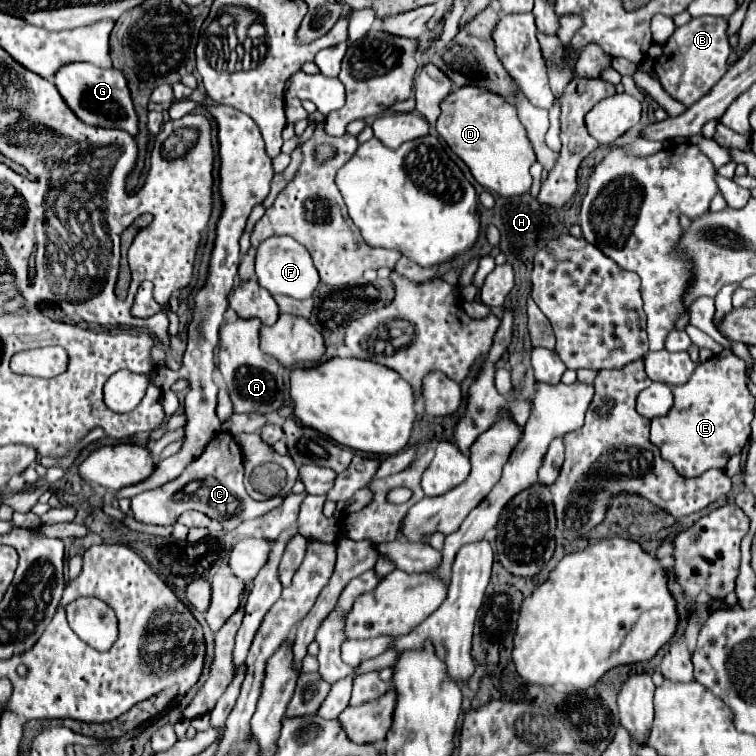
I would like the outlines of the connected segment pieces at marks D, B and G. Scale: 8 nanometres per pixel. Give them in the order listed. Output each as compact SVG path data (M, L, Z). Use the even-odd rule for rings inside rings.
M465 87L453 91L441 103L441 117L437 121L437 133L447 141L457 157L469 167L475 181L501 197L521 197L531 189L531 165L535 163L533 147L527 141L525 127L517 117L517 109L479 87Z
M693 17L687 25L675 29L675 33L663 45L663 53L655 59L653 69L663 89L685 107L697 103L703 95L707 95L713 85L727 73L727 57L731 53L727 27L729 25L725 17Z
M73 63L65 65L57 71L53 77L59 93L63 95L65 103L73 113L87 125L95 127L111 127L111 129L123 129L131 135L137 135L137 115L133 109L131 93L127 87L127 81L117 69L101 69L89 63Z

